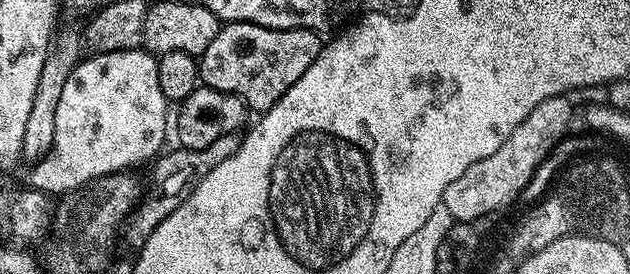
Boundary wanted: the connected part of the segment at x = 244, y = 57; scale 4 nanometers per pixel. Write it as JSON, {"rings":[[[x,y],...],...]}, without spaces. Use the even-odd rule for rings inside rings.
{"rings":[[[226,22],[212,38],[208,50],[200,57],[200,80],[205,87],[215,88],[233,96],[239,96],[247,109],[261,114],[271,108],[316,62],[320,54],[323,37],[307,28],[276,30],[248,22]]]}

